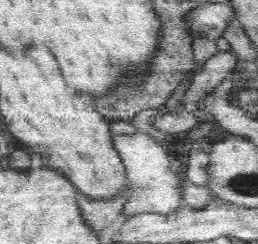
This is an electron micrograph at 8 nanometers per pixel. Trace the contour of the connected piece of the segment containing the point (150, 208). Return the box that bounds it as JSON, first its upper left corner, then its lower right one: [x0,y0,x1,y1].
[112,132,184,217]

